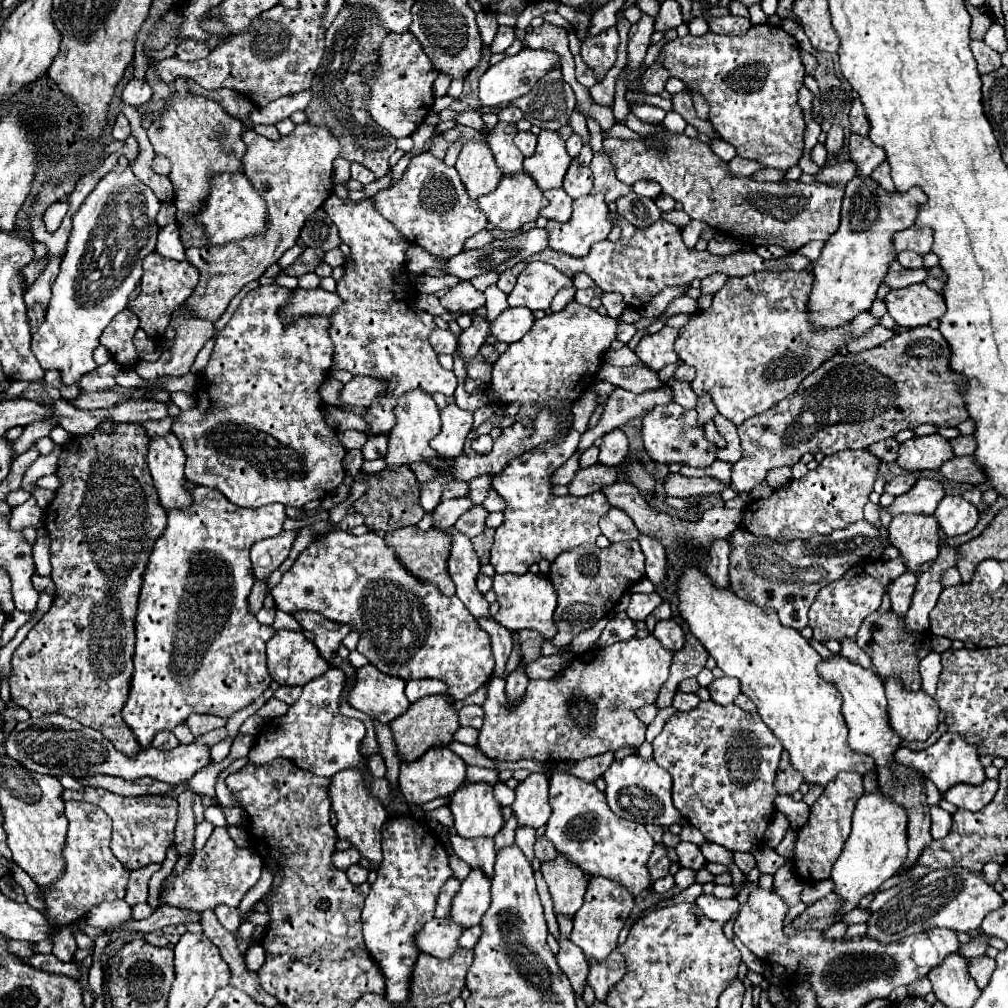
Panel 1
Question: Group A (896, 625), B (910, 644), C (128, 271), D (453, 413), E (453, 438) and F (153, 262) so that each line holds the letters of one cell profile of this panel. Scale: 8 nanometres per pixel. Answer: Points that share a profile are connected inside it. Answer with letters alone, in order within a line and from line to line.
A B
C
D E
F

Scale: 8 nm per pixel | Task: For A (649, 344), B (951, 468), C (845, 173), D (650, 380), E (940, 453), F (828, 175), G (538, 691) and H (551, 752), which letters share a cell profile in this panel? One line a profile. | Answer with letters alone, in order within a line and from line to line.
A
B
C F
D
E
G H

